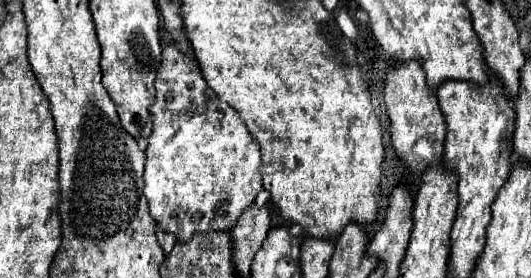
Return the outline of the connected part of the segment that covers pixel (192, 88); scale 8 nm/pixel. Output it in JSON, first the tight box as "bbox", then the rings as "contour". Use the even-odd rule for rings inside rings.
{"bbox":[144,42,262,240],"contour":[[[164,42],[162,46],[162,60],[154,88],[156,102],[150,106],[154,128],[148,138],[144,170],[144,196],[148,198],[152,218],[166,232],[174,234],[176,240],[188,240],[196,232],[204,234],[212,230],[228,230],[262,190],[262,178],[258,172],[258,142],[250,136],[238,112],[230,104],[222,102],[218,94],[212,92],[212,88],[208,88],[192,54],[180,52],[174,42]]]}

